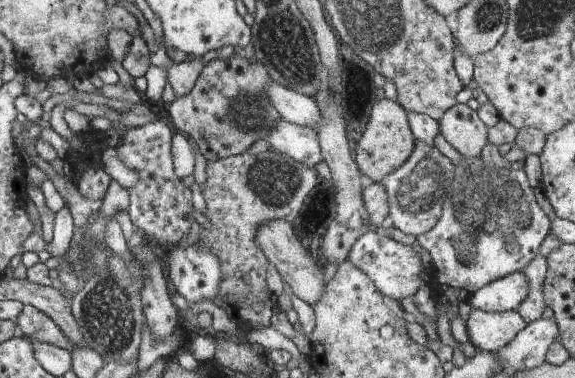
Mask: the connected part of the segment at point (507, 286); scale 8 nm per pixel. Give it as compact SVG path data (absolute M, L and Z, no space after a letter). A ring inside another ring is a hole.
M524 271L514 272L476 290L467 300L472 308L487 312L515 310L529 294Z

